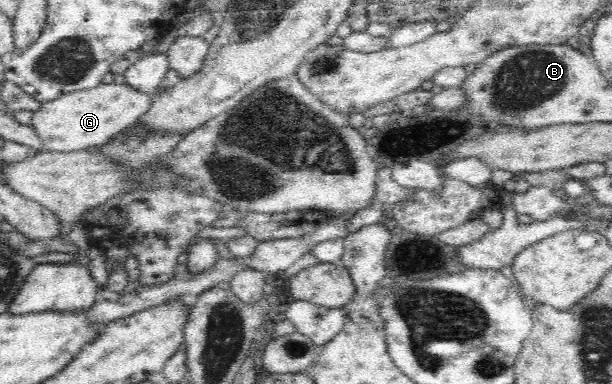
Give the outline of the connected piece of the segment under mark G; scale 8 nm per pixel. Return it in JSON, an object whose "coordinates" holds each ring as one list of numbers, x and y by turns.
{"coordinates":[[100,83,98,87,78,90,72,93,64,94,62,97,42,102,40,109,32,112,32,121,30,128,36,133,36,137,50,152,79,152,90,149,95,145,107,144,111,138,130,129,136,121,148,111,152,95,140,93,130,87,128,84]]}

